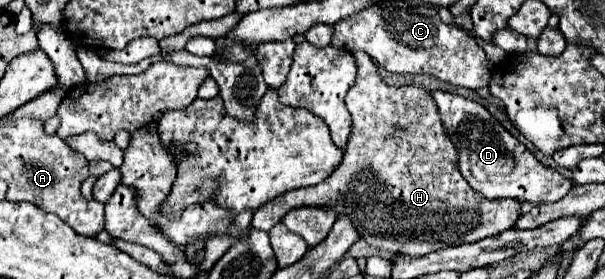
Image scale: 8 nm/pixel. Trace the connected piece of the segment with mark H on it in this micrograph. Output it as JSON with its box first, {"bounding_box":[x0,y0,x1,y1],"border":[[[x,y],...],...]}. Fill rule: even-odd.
{"bounding_box":[232,51,520,257],"border":[[[352,51],[356,63],[358,63],[358,75],[356,75],[356,83],[354,87],[346,93],[346,107],[352,115],[352,133],[348,137],[348,143],[346,143],[346,153],[344,153],[344,161],[342,165],[334,171],[332,177],[324,179],[322,183],[314,185],[314,187],[306,187],[306,189],[296,189],[296,191],[288,191],[284,195],[280,195],[280,199],[274,199],[272,203],[264,203],[264,209],[256,211],[254,217],[252,217],[252,211],[242,211],[240,215],[236,215],[236,221],[234,221],[234,227],[232,231],[236,229],[246,229],[252,221],[252,227],[254,229],[264,229],[264,231],[270,231],[280,219],[284,213],[288,213],[288,209],[294,209],[294,207],[304,207],[304,205],[312,205],[312,207],[332,207],[336,213],[344,213],[352,219],[354,227],[358,229],[360,237],[366,239],[366,243],[370,243],[372,247],[380,249],[380,251],[386,251],[386,253],[406,253],[406,255],[412,255],[412,257],[420,257],[420,255],[426,255],[430,251],[436,251],[436,249],[444,249],[444,247],[450,247],[450,245],[460,245],[460,243],[474,243],[474,241],[480,241],[484,237],[494,237],[496,233],[502,233],[504,229],[512,229],[516,219],[520,217],[520,201],[516,199],[496,199],[496,201],[490,201],[486,197],[482,197],[480,193],[476,193],[468,183],[466,179],[460,175],[460,169],[458,169],[458,151],[456,147],[452,145],[452,141],[448,139],[442,123],[440,123],[440,113],[436,111],[436,103],[432,99],[432,95],[426,91],[426,89],[420,89],[420,87],[388,87],[380,73],[378,73],[378,67],[376,63],[372,61],[372,57],[364,51]]]}

